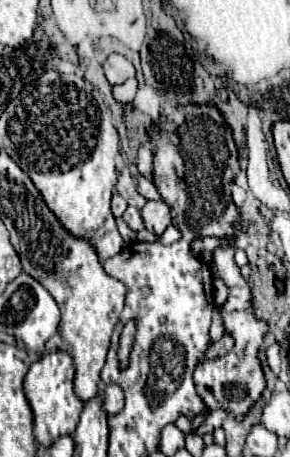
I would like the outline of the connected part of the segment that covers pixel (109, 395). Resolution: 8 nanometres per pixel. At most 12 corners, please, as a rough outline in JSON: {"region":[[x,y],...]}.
{"region":[[107,386],[101,392],[107,414],[123,408],[121,386]]}

